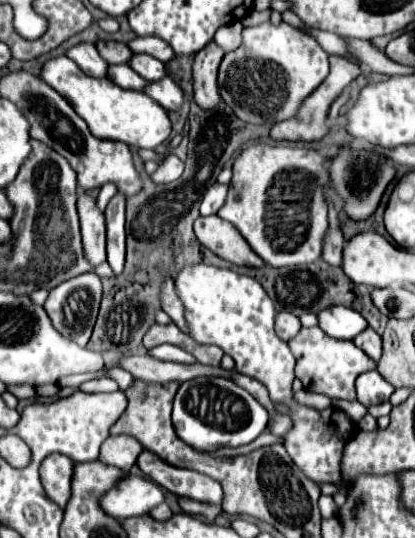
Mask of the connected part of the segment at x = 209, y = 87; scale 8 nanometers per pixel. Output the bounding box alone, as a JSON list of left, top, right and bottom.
[194,39,224,111]

